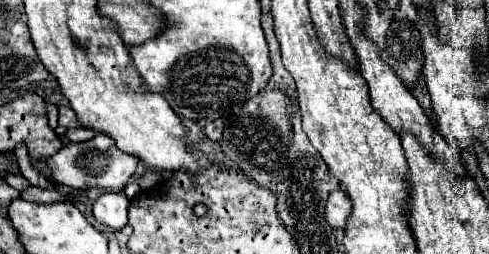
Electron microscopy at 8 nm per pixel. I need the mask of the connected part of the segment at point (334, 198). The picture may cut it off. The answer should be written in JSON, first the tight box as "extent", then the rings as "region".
{"extent":[325,189,351,229],"region":[[[341,189],[329,193],[327,203],[325,203],[325,219],[327,219],[327,223],[331,227],[335,227],[335,229],[343,229],[349,213],[351,213],[349,197],[345,197],[345,193]]]}

